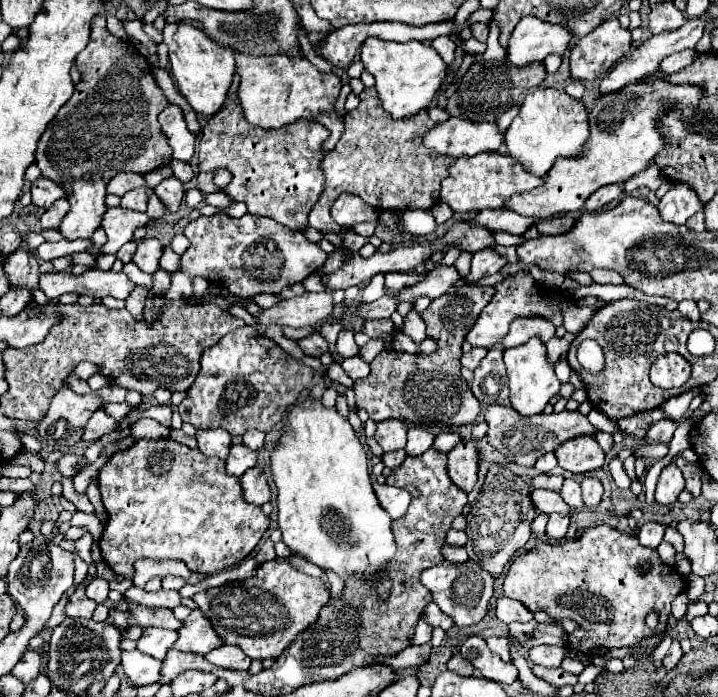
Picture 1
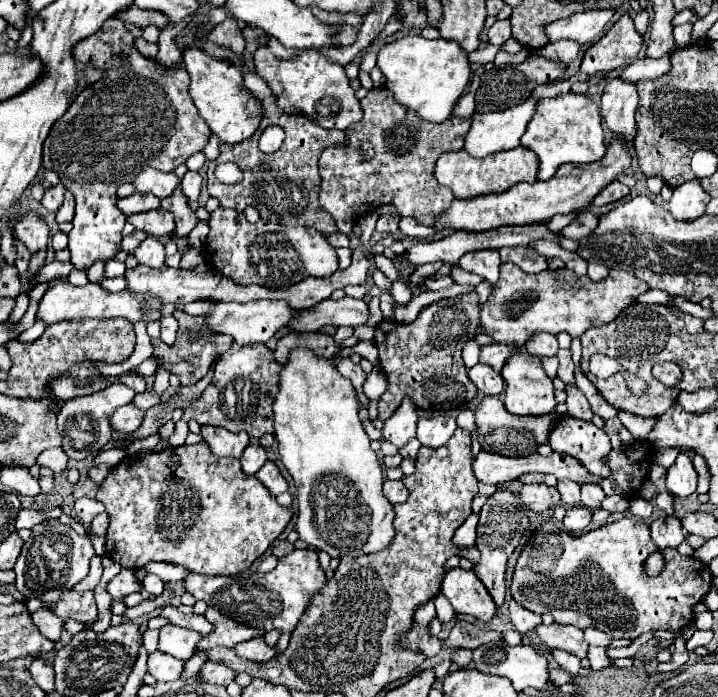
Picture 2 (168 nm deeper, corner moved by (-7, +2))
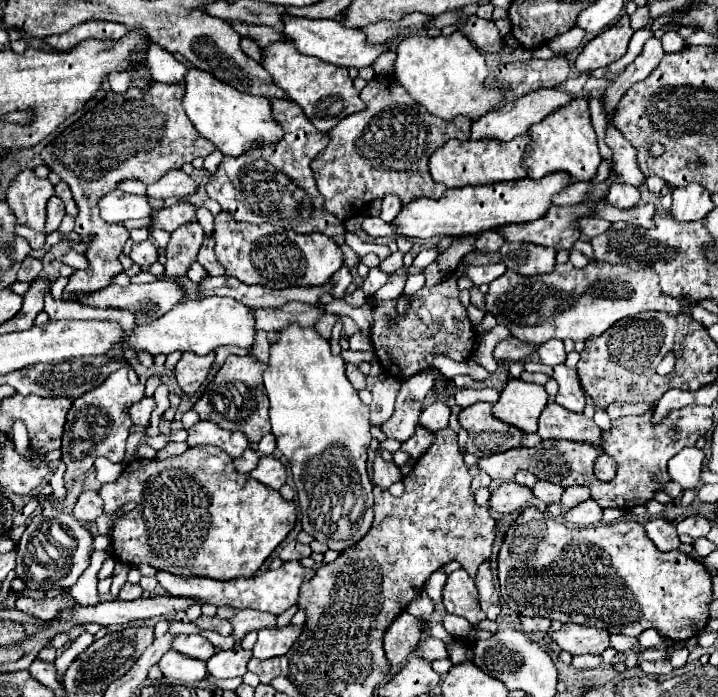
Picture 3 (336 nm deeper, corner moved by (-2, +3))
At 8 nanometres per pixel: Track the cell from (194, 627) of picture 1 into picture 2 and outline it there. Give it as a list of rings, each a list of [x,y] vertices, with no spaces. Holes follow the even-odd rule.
[[[207,609],[205,619],[209,619],[213,623],[213,633],[203,635],[203,639],[199,641],[199,649],[211,649],[211,647],[235,647],[241,641],[249,641],[253,637],[263,635],[261,629],[249,629],[245,625],[237,625],[235,621],[231,621],[229,617],[223,617],[219,611],[215,609]]]

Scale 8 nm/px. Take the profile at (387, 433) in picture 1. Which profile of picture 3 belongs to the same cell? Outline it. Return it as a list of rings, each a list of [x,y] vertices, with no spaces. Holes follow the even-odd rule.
[[[420,372],[408,380],[402,382],[402,388],[396,398],[396,410],[380,428],[388,438],[396,438],[400,442],[406,442],[418,424],[418,416],[422,410],[422,402],[426,394],[436,388],[440,378],[436,378],[434,372]]]

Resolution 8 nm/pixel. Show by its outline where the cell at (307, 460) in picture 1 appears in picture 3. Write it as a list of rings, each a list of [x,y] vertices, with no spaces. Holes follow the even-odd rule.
[[[288,324],[280,330],[280,338],[272,342],[270,358],[264,372],[264,386],[270,400],[272,434],[276,436],[278,450],[290,462],[294,486],[298,492],[302,528],[316,540],[326,542],[330,550],[346,550],[354,546],[372,526],[372,484],[366,472],[366,450],[370,446],[370,408],[360,400],[344,374],[342,356],[334,356],[330,342],[314,328],[298,328]]]

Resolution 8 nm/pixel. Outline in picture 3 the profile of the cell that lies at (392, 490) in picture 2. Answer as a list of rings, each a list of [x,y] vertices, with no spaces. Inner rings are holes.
[[[376,454],[374,458],[374,466],[372,466],[372,482],[376,486],[380,486],[382,490],[388,490],[388,486],[392,486],[394,482],[402,480],[402,472],[398,466],[394,466],[392,462],[382,460],[380,454]]]

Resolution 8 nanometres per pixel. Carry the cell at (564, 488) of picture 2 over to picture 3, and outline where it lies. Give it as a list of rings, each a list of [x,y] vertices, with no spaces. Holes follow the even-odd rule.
[[[538,480],[538,482],[532,486],[532,494],[534,494],[540,502],[544,502],[544,504],[558,504],[562,492],[564,492],[564,488],[560,488],[558,484],[544,482],[544,480]]]

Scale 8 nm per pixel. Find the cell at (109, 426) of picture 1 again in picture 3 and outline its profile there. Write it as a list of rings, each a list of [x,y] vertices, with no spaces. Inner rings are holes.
[[[146,396],[144,400],[140,400],[138,404],[130,406],[130,416],[132,416],[134,426],[136,426],[136,428],[144,428],[144,426],[148,426],[148,422],[150,422],[150,414],[152,414],[154,408],[156,408],[154,398],[148,398],[148,396]]]

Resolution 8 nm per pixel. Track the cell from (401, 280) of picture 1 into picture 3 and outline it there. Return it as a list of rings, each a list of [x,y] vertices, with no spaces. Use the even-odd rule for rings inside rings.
[[[498,262],[498,264],[486,264],[486,266],[468,266],[464,276],[468,276],[476,286],[482,286],[500,278],[504,272],[506,272],[506,266]]]

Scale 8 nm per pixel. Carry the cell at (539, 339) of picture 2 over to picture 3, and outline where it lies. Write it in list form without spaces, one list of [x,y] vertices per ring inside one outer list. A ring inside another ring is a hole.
[[[548,340],[538,348],[538,356],[542,364],[548,366],[556,366],[556,364],[564,364],[566,362],[566,350],[564,350],[564,342],[560,340]]]

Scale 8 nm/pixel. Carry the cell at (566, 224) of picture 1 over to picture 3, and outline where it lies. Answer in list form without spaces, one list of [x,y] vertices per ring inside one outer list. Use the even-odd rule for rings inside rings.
[[[584,218],[584,220],[580,220],[580,232],[590,236],[590,238],[606,232],[610,226],[612,226],[612,222],[600,220],[600,218]]]

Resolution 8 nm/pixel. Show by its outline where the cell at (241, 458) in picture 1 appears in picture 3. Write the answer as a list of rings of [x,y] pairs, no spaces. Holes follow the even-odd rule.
[[[246,450],[240,458],[236,458],[234,460],[234,468],[236,468],[236,472],[240,472],[240,474],[248,474],[248,472],[252,472],[254,468],[256,468],[256,464],[258,464],[258,452],[254,452],[254,450]]]

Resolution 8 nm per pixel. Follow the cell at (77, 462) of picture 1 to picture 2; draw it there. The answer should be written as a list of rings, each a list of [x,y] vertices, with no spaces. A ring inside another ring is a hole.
[[[109,449],[101,452],[93,459],[95,466],[100,464],[108,464],[110,466],[117,466],[126,456],[126,451],[122,449]]]

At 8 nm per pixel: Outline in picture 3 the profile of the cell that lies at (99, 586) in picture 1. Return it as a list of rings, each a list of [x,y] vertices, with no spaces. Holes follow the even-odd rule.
[[[126,582],[124,588],[120,590],[120,598],[122,598],[122,600],[136,600],[136,598],[140,598],[140,596],[142,596],[142,588],[140,588],[138,584]]]

